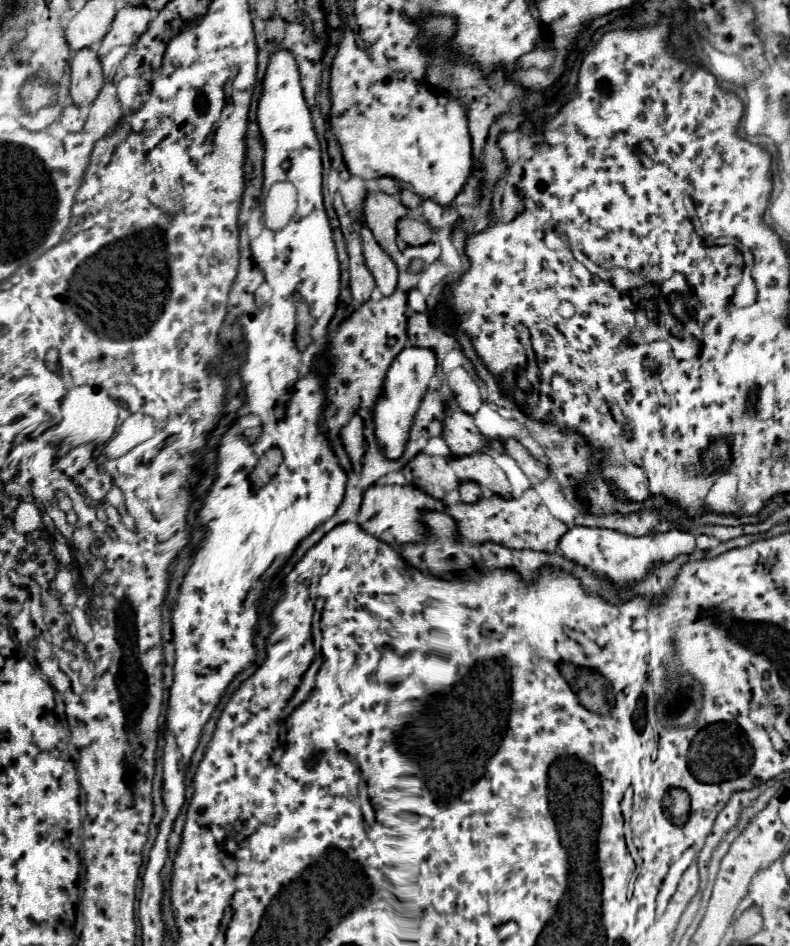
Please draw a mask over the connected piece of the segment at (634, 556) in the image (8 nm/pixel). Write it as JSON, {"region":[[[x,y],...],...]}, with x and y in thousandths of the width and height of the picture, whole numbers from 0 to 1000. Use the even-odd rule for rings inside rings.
{"region":[[[724,557],[724,559],[719,559],[719,563],[714,563],[714,568],[709,568],[709,576],[706,576],[706,582],[716,591],[722,591],[729,597],[742,599],[752,608],[772,612],[777,618],[787,618],[787,621],[797,618],[808,612],[815,612],[820,601],[825,601],[835,595],[846,595],[863,585],[876,585],[878,580],[881,580],[878,566],[858,561],[858,559],[851,559],[846,563],[800,568],[800,566],[790,566],[785,561],[775,561],[775,559]]]}

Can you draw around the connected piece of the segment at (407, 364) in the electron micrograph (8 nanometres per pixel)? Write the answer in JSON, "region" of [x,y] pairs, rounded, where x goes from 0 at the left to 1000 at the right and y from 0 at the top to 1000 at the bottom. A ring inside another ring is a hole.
{"region":[[[511,367],[496,382],[491,394],[489,394],[489,411],[481,415],[481,424],[473,428],[473,460],[481,470],[481,477],[491,485],[506,485],[514,468],[516,468],[516,456],[522,451],[524,439],[542,413],[542,405],[552,392],[552,375],[544,369],[532,367]]]}

